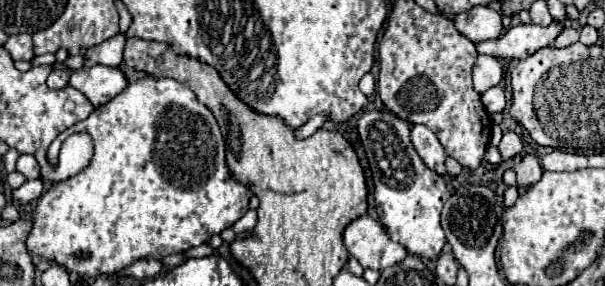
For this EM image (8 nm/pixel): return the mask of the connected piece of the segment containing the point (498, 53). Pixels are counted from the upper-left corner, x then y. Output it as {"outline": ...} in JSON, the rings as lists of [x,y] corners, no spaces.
{"outline":[[[558,21],[550,23],[548,27],[540,27],[534,23],[518,25],[518,27],[510,27],[498,39],[480,41],[476,49],[482,55],[492,55],[498,59],[526,59],[538,49],[548,47],[558,37],[560,31],[562,25]]]}

